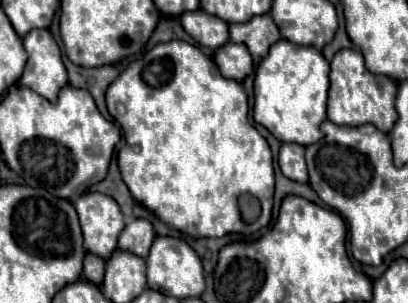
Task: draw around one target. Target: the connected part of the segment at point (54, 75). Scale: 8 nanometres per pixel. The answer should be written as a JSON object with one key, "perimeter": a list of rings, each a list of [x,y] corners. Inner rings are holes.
{"perimeter":[[[34,29],[24,37],[24,49],[28,53],[28,63],[20,85],[32,87],[32,91],[54,103],[60,87],[68,85],[66,67],[54,37],[48,29]]]}

